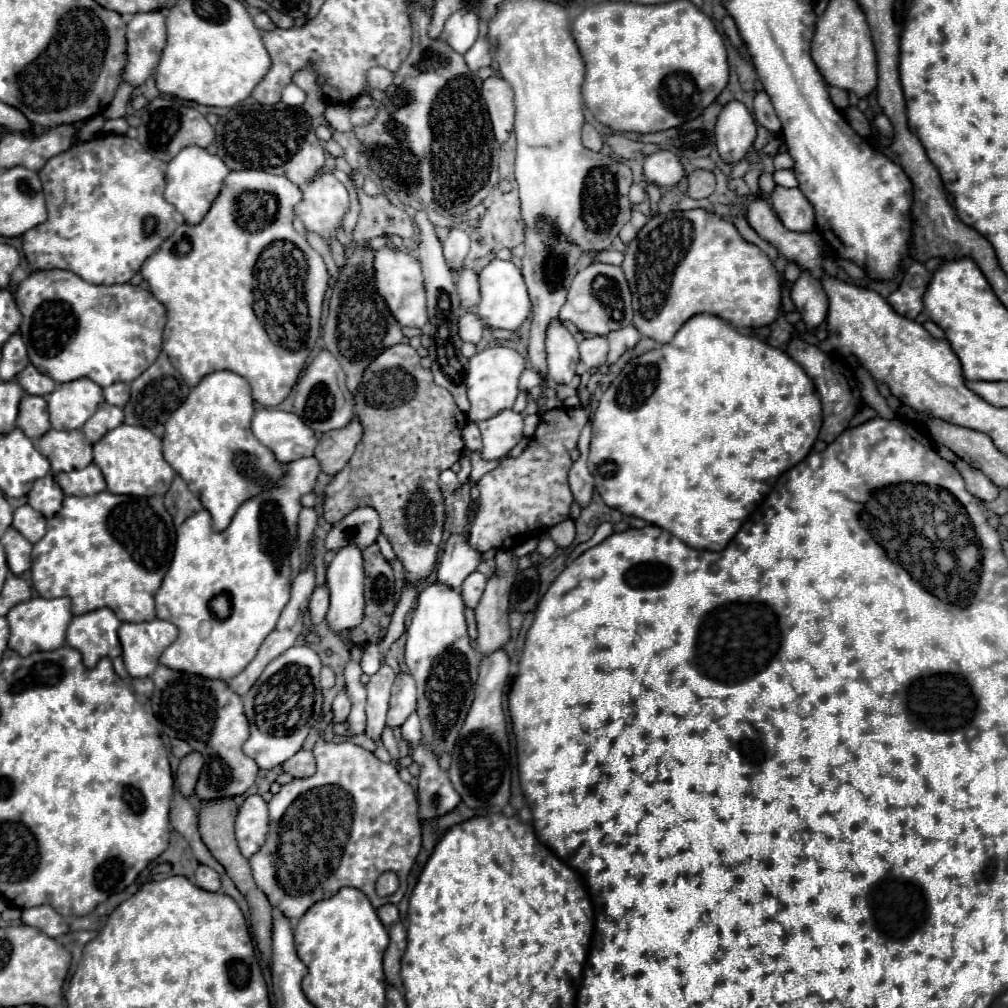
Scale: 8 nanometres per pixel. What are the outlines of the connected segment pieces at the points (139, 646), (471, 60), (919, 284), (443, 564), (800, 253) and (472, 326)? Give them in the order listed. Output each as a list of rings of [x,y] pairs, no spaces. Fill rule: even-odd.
[[[154,619],[148,623],[122,623],[118,629],[118,637],[120,637],[122,649],[124,649],[122,657],[124,657],[126,671],[130,673],[130,677],[136,679],[136,677],[150,677],[154,673],[162,651],[176,641],[178,631],[172,623],[162,621],[162,619]]]
[[[480,21],[480,37],[464,53],[464,59],[472,71],[478,71],[480,67],[488,67],[492,63],[492,45],[486,39],[486,23],[484,21]]]
[[[914,261],[906,271],[900,287],[888,295],[890,307],[908,319],[916,319],[918,313],[922,311],[922,295],[928,287],[930,273],[924,269],[922,263]]]
[[[460,533],[450,535],[446,545],[444,545],[444,553],[440,559],[440,567],[438,567],[438,581],[448,583],[450,587],[460,587],[462,581],[476,571],[476,567],[484,561],[484,555],[474,549],[468,539]]]
[[[752,199],[748,205],[750,227],[774,245],[788,261],[798,261],[800,267],[820,267],[820,247],[810,233],[794,233],[786,229],[772,207],[764,199]]]
[[[464,313],[458,321],[458,335],[462,337],[462,341],[470,341],[470,343],[478,343],[482,339],[482,321],[478,315],[474,313]]]

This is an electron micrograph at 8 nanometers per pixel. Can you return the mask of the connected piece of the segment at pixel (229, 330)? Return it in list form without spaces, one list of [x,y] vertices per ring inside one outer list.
[[[240,169],[240,171],[232,171],[228,175],[228,179],[224,181],[224,187],[218,195],[218,199],[212,203],[208,215],[202,219],[202,223],[198,225],[180,225],[174,235],[170,239],[164,241],[164,245],[160,247],[160,251],[152,257],[148,257],[144,261],[142,267],[142,277],[148,281],[150,291],[166,305],[168,309],[168,323],[164,327],[164,343],[162,343],[162,351],[168,355],[170,363],[180,371],[180,375],[184,375],[184,381],[194,387],[196,383],[200,383],[202,377],[214,373],[214,371],[234,371],[238,375],[242,375],[244,379],[248,379],[250,387],[252,387],[252,397],[258,405],[262,407],[276,407],[280,405],[292,391],[292,387],[298,381],[300,371],[304,369],[304,363],[310,355],[310,351],[314,349],[314,343],[318,339],[318,331],[320,331],[320,313],[322,313],[322,301],[324,301],[324,293],[328,289],[328,271],[326,265],[322,261],[322,257],[308,245],[306,235],[298,233],[292,225],[294,219],[294,207],[302,201],[302,191],[298,185],[294,185],[288,177],[284,175],[272,175],[266,173],[262,169]]]

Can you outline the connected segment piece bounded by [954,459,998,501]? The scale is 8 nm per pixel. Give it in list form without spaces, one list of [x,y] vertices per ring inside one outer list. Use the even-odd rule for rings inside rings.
[[[964,459],[954,461],[956,469],[960,471],[960,475],[966,481],[966,489],[978,497],[980,501],[994,501],[998,497],[998,487],[976,467],[972,467],[970,463],[966,463]]]

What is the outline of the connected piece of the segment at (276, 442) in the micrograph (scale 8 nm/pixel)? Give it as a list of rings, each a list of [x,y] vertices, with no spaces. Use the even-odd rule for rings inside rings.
[[[258,409],[252,419],[252,433],[274,451],[280,463],[312,455],[318,443],[314,431],[296,413],[280,409]]]

